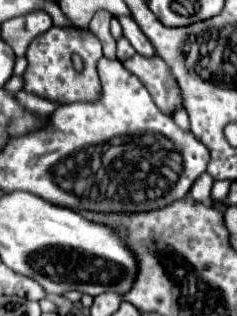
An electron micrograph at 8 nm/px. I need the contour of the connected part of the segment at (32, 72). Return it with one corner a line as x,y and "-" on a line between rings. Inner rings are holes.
52,26
48,32
32,40
26,52
28,68
24,72
24,90
36,96
42,96
54,104
72,104
72,102
94,102
102,96
102,86
96,74
96,62
102,58
102,44
88,28
70,28
70,26
-
72,54
84,58
84,70
76,72
72,66

